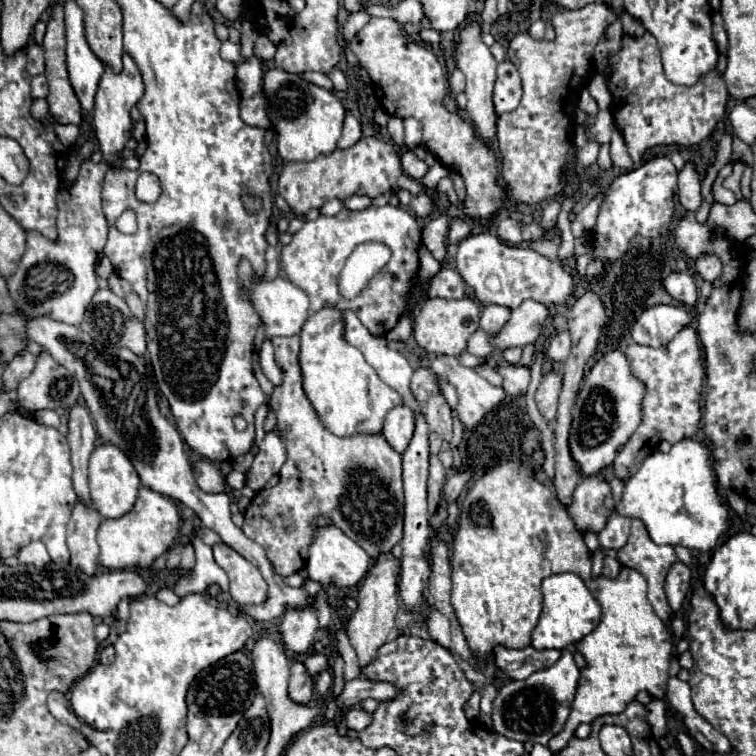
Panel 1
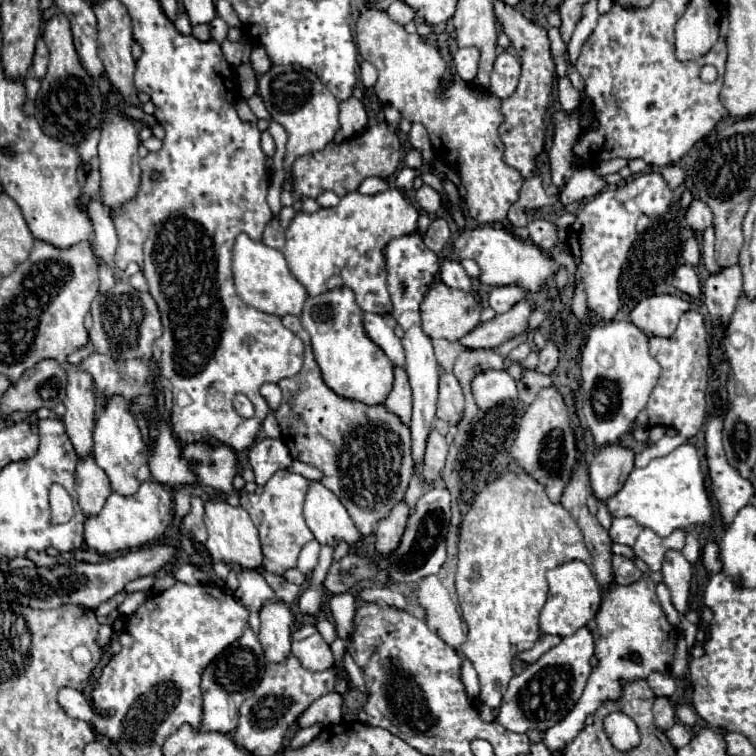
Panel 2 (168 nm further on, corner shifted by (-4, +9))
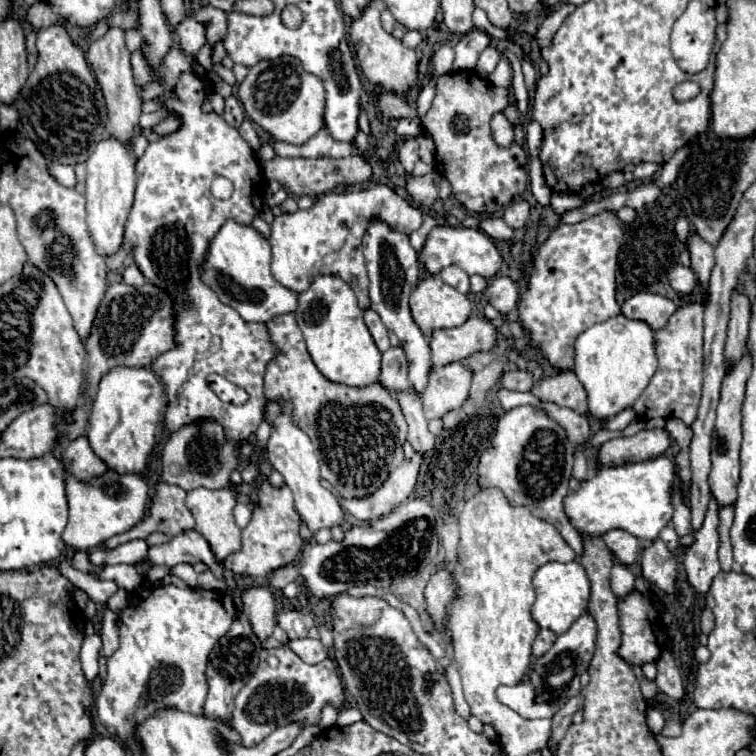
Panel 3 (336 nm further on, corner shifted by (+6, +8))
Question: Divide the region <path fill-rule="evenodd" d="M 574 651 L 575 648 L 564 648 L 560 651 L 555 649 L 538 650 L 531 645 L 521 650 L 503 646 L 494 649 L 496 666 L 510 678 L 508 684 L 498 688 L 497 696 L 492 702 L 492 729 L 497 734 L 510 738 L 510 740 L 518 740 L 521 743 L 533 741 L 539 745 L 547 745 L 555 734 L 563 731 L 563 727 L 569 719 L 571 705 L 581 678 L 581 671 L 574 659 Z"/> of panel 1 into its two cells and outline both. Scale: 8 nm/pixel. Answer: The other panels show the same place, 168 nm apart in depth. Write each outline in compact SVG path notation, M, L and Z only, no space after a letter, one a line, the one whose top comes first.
M529 645L521 650L498 646L494 649L494 661L498 669L512 680L525 680L533 672L550 668L559 660L561 651L555 649L538 650Z
M564 648L559 660L550 668L533 672L525 680L512 680L498 688L497 696L492 702L491 719L493 730L518 742L533 741L547 745L555 734L563 731L571 713L581 671L574 659L575 648Z

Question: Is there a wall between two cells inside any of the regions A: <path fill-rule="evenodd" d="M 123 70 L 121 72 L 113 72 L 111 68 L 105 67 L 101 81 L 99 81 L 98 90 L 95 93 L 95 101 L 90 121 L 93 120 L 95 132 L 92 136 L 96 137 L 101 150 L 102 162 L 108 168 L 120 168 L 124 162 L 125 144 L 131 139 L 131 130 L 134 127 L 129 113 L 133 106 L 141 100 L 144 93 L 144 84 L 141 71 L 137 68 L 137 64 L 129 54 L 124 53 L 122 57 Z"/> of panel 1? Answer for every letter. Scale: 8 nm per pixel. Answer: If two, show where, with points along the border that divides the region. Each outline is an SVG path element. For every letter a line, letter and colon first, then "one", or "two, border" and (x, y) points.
A: one

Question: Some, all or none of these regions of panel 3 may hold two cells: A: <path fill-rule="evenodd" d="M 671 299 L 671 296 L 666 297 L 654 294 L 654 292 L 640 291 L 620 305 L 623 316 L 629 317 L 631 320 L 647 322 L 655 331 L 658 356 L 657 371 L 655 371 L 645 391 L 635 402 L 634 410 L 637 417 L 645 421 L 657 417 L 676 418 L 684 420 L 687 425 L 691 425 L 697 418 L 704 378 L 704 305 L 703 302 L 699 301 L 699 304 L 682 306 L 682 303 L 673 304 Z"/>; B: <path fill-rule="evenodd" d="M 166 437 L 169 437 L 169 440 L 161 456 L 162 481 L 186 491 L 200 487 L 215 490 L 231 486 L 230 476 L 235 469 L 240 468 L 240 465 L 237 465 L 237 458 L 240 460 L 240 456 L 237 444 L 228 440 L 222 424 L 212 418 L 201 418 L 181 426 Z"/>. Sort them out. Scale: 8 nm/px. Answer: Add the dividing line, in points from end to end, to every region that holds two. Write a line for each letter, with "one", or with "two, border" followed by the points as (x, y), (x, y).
A: two, border (679, 304), (666, 323), (655, 331)
B: one

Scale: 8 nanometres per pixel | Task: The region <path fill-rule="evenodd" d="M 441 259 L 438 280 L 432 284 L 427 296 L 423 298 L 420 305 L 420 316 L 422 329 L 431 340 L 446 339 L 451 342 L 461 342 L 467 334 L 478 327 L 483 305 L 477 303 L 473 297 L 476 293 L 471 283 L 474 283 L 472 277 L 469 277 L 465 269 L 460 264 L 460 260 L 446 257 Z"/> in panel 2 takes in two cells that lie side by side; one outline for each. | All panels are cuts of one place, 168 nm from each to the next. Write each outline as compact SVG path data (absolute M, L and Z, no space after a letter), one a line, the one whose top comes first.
M448 256L446 260L444 258L441 259L438 280L454 289L467 292L474 291L474 288L471 287L471 283L474 283L474 280L467 275L465 269L460 264L460 260L454 260L454 258Z
M439 280L435 281L420 305L422 329L426 335L433 341L446 339L451 342L461 342L467 334L471 334L471 331L479 325L483 308L483 305L479 305L477 299L473 297L475 294L475 291L461 291L448 287Z

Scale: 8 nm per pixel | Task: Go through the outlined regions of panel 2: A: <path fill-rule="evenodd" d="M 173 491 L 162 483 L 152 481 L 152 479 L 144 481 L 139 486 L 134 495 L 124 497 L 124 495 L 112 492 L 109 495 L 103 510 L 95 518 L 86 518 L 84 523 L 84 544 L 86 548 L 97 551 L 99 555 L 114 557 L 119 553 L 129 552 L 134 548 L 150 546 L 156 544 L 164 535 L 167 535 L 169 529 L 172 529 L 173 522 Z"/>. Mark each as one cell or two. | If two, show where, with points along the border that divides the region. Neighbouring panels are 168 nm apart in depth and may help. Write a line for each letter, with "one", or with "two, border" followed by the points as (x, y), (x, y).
A: one

